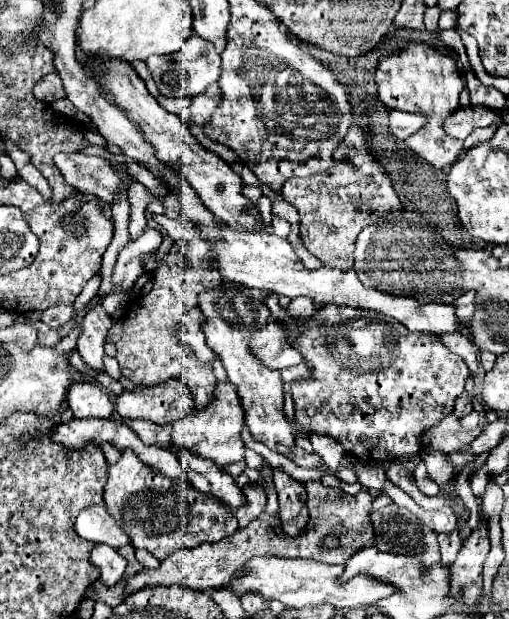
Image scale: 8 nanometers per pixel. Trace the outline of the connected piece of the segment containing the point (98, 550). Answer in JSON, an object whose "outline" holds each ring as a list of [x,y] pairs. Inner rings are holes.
{"outline":[[[95,545],[89,553],[89,563],[99,569],[99,581],[107,587],[117,585],[123,579],[127,567],[127,561],[107,545]]]}

